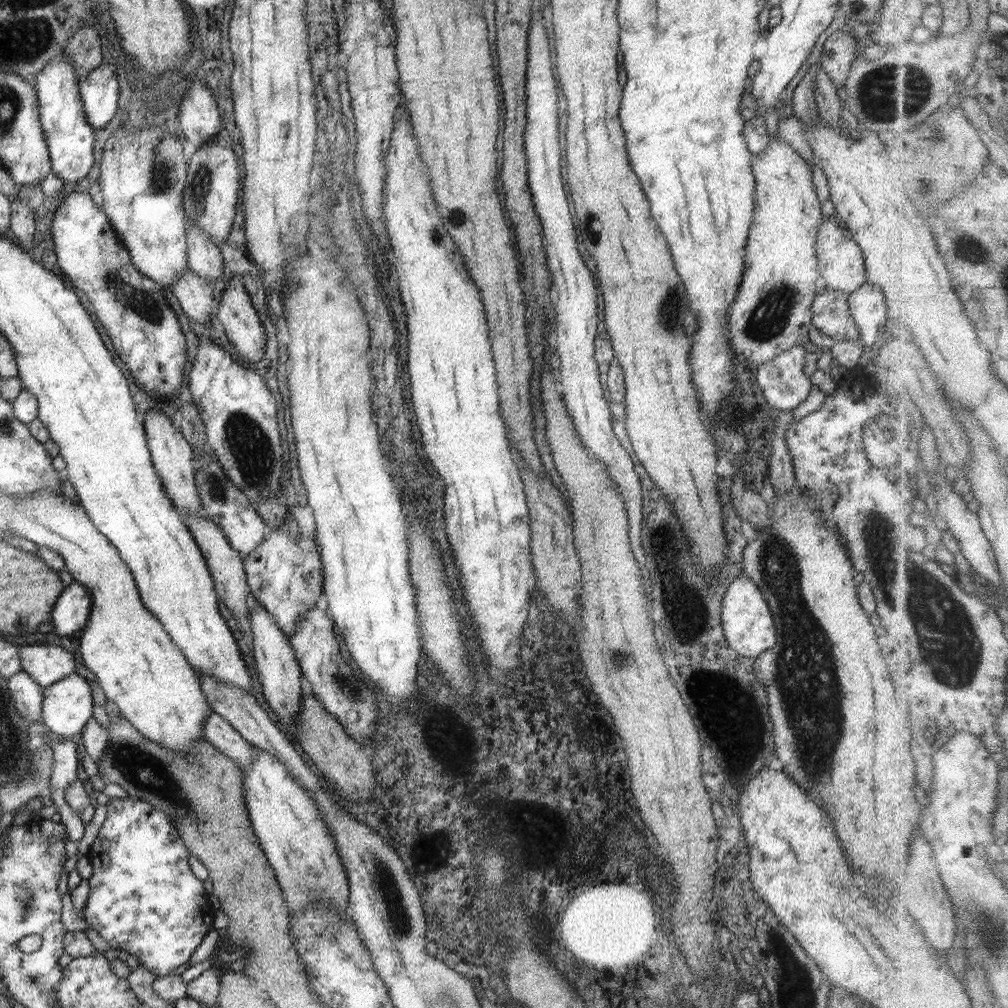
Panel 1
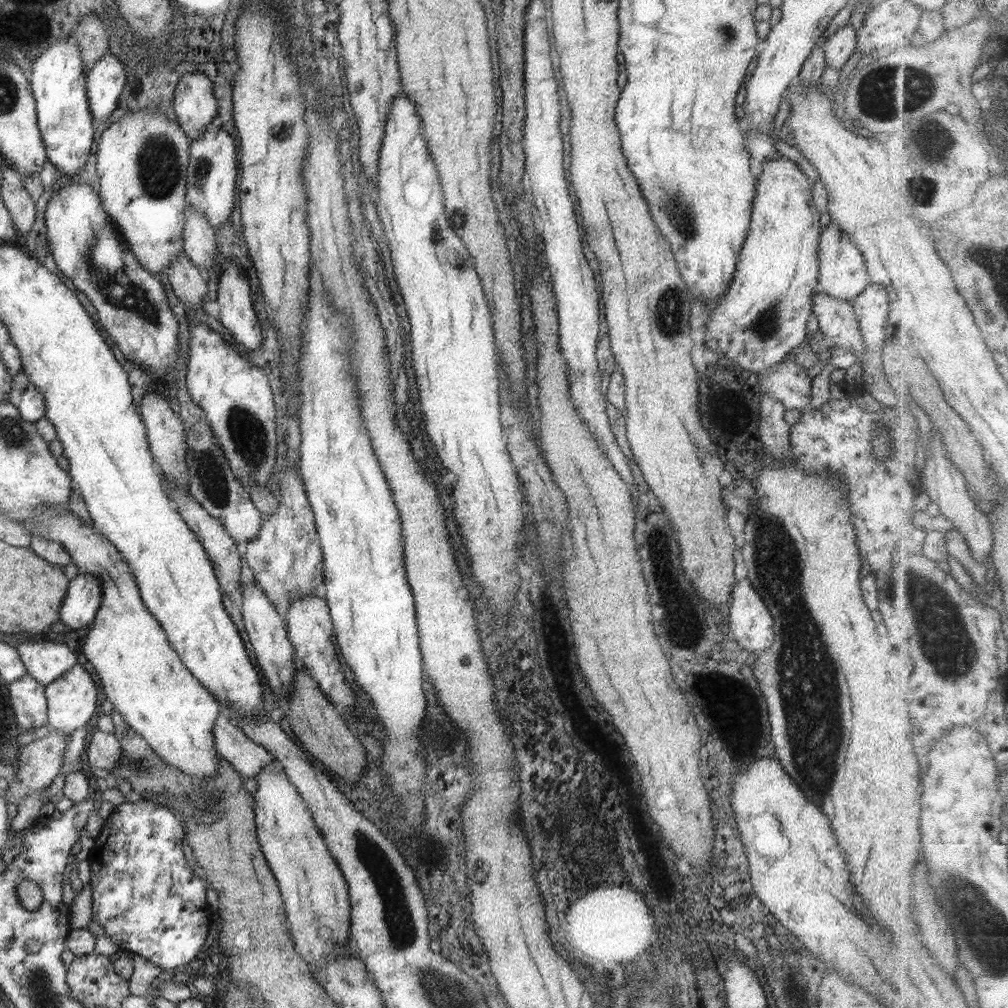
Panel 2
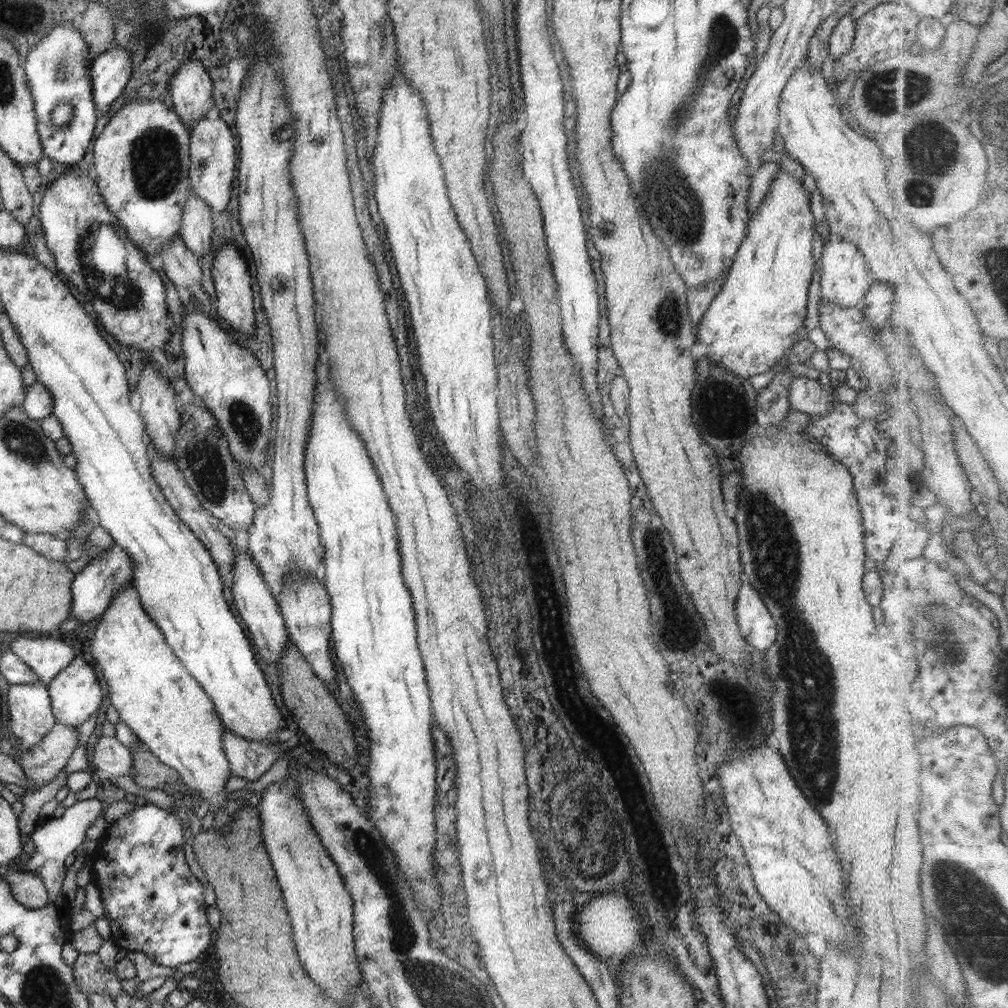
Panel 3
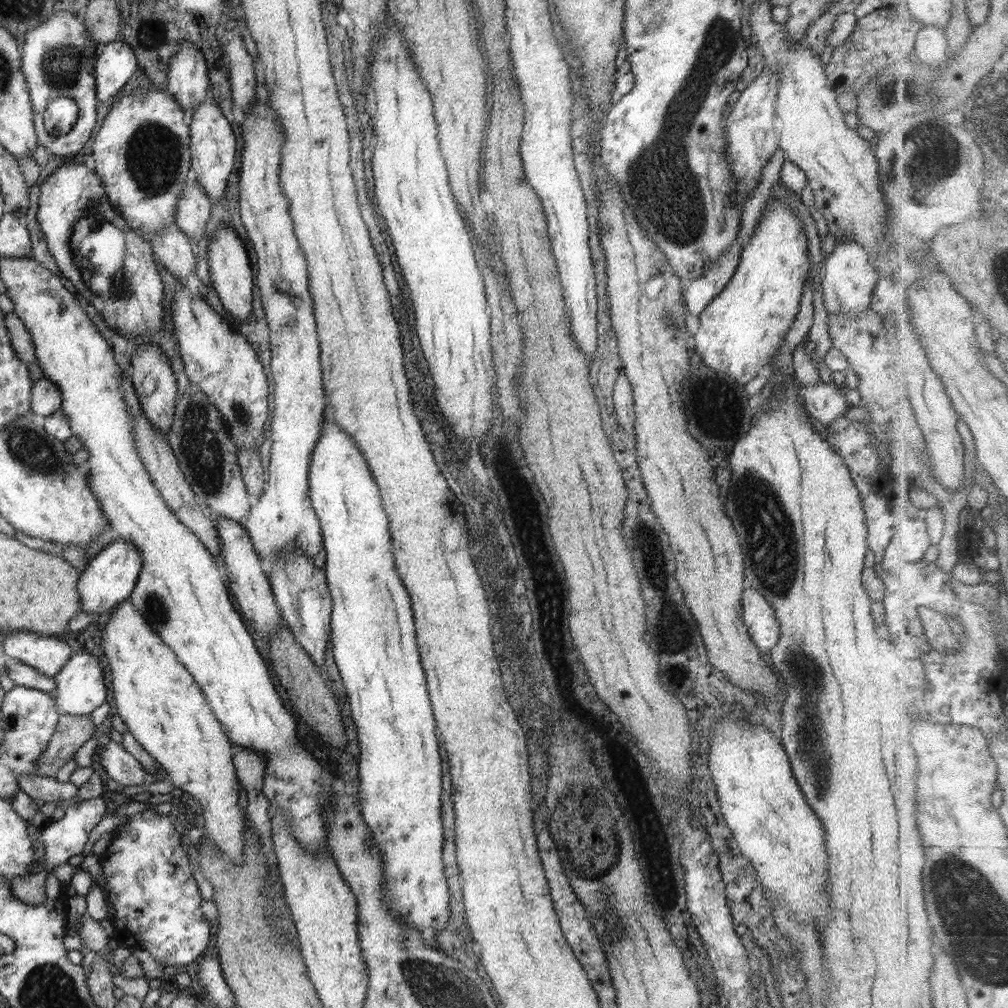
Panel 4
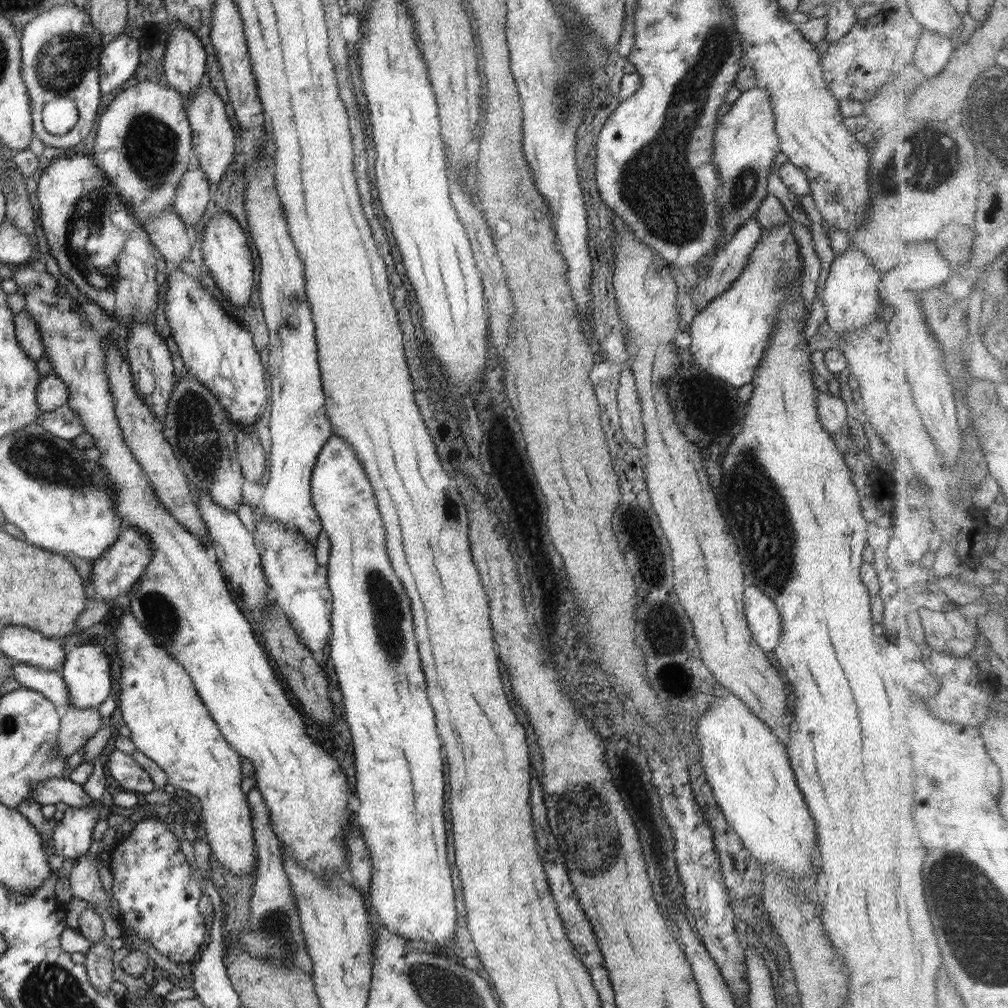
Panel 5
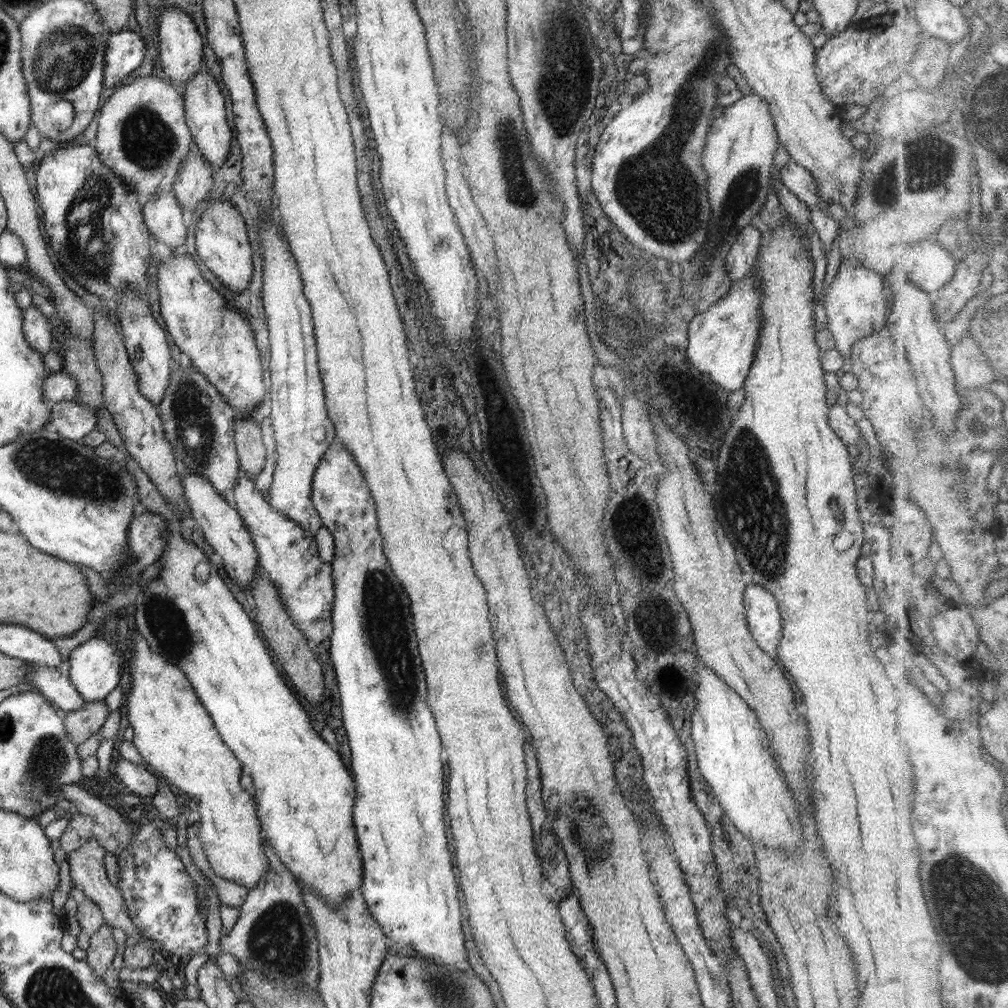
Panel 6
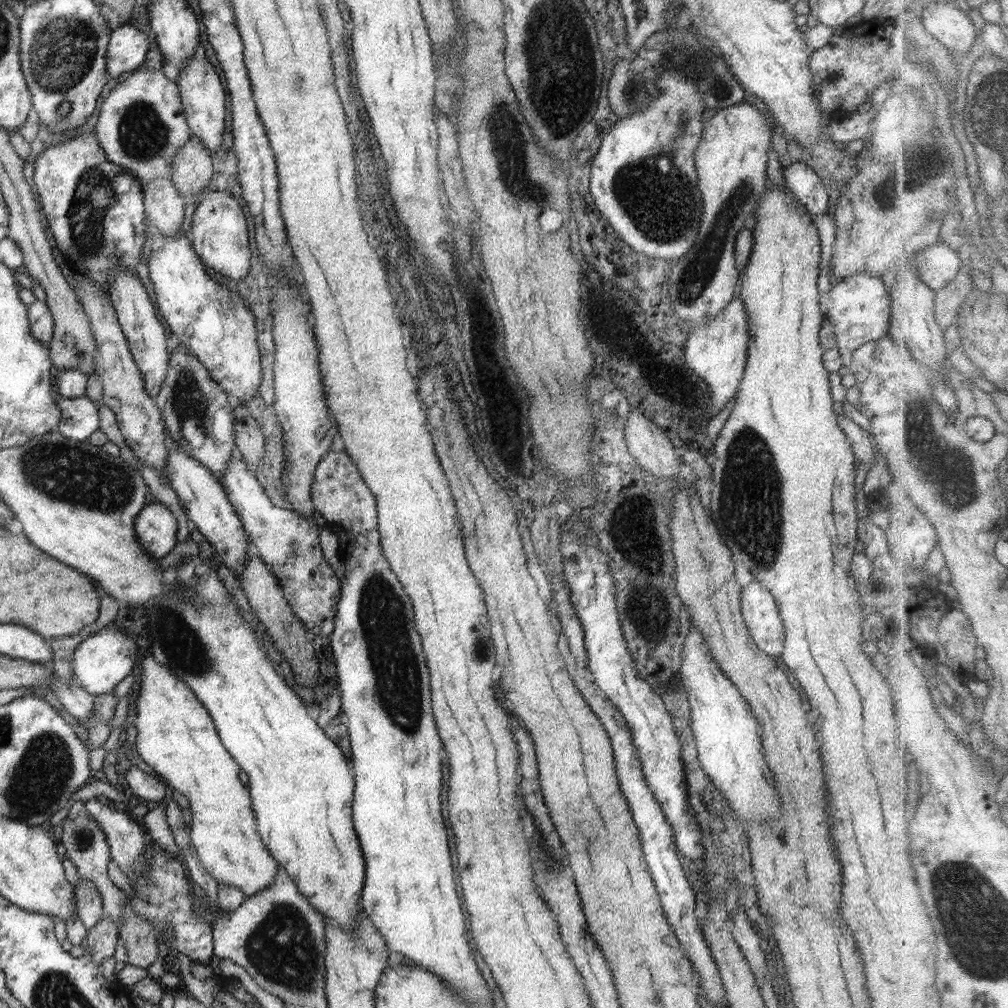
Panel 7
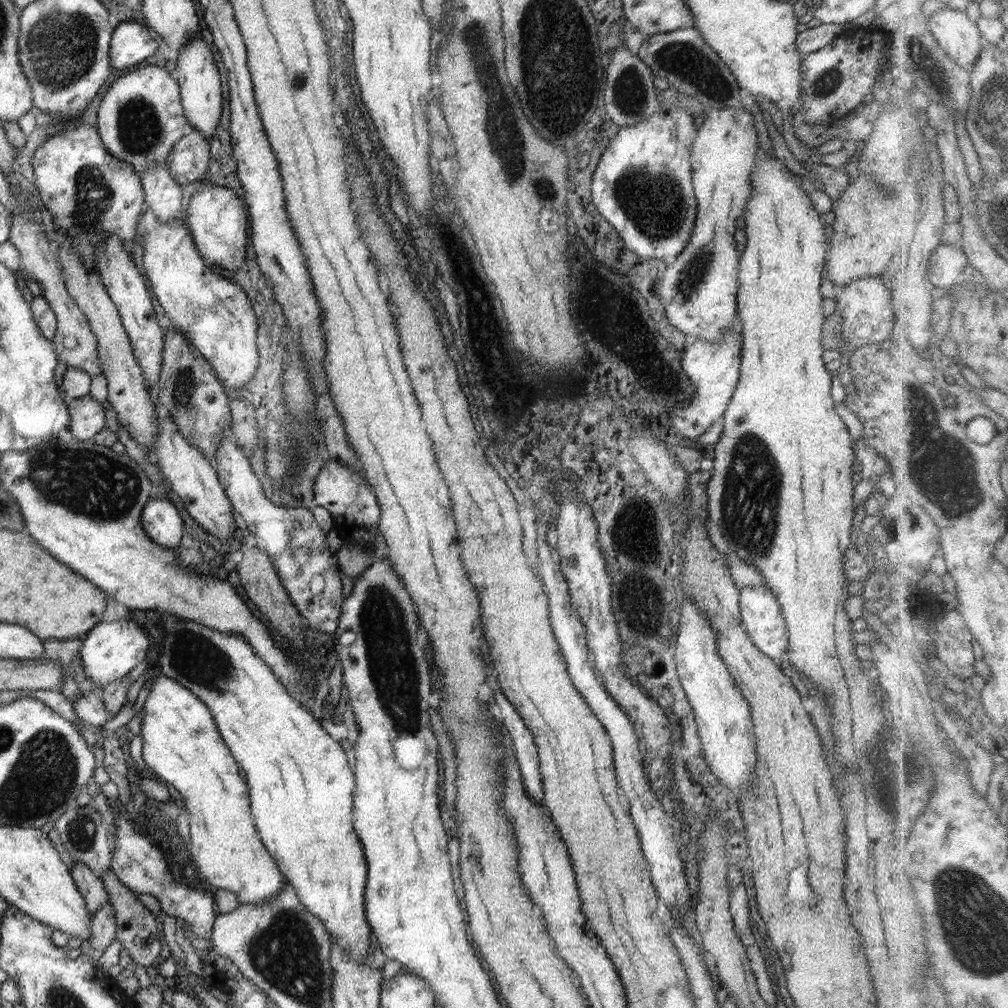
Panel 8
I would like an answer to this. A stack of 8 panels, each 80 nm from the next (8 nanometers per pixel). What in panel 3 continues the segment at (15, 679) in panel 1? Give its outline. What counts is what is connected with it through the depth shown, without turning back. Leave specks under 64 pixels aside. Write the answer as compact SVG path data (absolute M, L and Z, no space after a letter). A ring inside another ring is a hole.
M40 681L11 685L8 701L9 711L14 717L11 729L22 743L20 749L7 753L13 758L14 753L21 753L38 744L49 734L57 719L53 715L48 686Z

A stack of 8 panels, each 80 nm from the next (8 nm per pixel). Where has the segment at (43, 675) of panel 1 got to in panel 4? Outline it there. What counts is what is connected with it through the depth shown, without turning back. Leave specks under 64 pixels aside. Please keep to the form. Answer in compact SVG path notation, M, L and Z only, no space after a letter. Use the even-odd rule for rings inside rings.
M26 630L6 632L3 640L7 658L18 659L48 678L64 670L74 651L62 637L42 636Z

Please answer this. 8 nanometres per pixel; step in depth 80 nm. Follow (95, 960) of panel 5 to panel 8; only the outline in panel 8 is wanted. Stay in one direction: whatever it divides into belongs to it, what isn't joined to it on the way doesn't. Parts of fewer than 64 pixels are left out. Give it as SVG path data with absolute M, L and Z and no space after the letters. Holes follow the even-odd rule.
M110 901L104 902L104 905L96 911L92 918L90 929L92 929L92 932L88 941L92 948L96 950L97 955L101 956L106 948L117 938L116 930L118 926L116 924L115 911Z

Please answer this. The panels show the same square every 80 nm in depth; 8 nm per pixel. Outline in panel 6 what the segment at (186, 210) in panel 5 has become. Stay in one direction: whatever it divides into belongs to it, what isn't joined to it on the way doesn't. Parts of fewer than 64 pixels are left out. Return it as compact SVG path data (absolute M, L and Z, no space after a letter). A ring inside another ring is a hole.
M195 145L184 158L173 182L173 193L183 210L196 210L214 183L211 164Z

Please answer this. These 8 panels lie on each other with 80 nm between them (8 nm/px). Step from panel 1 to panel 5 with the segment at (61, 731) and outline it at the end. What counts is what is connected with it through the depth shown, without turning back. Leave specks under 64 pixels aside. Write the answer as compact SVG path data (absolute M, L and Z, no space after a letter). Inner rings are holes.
M93 643L74 646L68 651L68 657L61 668L60 673L67 686L69 707L84 710L85 708L97 708L109 696L112 690L112 676L110 676L111 651L108 648Z

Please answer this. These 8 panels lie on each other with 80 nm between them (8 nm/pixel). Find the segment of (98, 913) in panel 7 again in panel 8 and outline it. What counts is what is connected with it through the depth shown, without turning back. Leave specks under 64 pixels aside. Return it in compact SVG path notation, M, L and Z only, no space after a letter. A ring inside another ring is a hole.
M72 861L71 875L74 876L74 882L86 902L86 909L92 919L104 902L109 900L109 894L100 876L94 874L86 865Z

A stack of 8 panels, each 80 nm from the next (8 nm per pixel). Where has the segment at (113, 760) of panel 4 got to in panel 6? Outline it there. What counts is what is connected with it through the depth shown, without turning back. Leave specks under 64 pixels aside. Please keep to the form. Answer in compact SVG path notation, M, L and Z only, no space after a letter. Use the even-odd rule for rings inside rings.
M118 756L116 774L122 781L124 790L130 790L130 793L138 797L154 798L159 790L158 780L153 774L146 771L142 765L130 762L124 757Z

